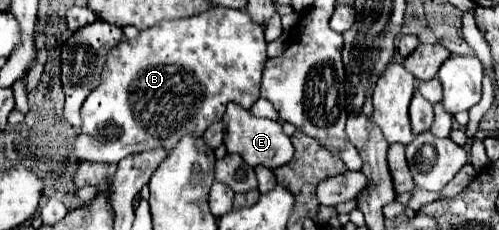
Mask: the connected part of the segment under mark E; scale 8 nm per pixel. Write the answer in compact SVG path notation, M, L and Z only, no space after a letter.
M229 103L227 111L223 115L223 125L225 125L225 147L227 147L227 151L241 155L243 161L251 167L265 165L269 169L275 169L275 167L283 167L293 157L291 139L283 133L283 127L279 121L255 117L247 109L243 109L241 105Z

